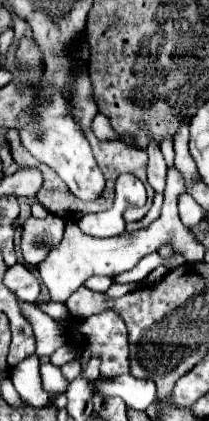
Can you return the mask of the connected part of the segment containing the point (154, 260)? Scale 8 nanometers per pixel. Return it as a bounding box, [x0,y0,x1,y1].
[112,252,164,285]

